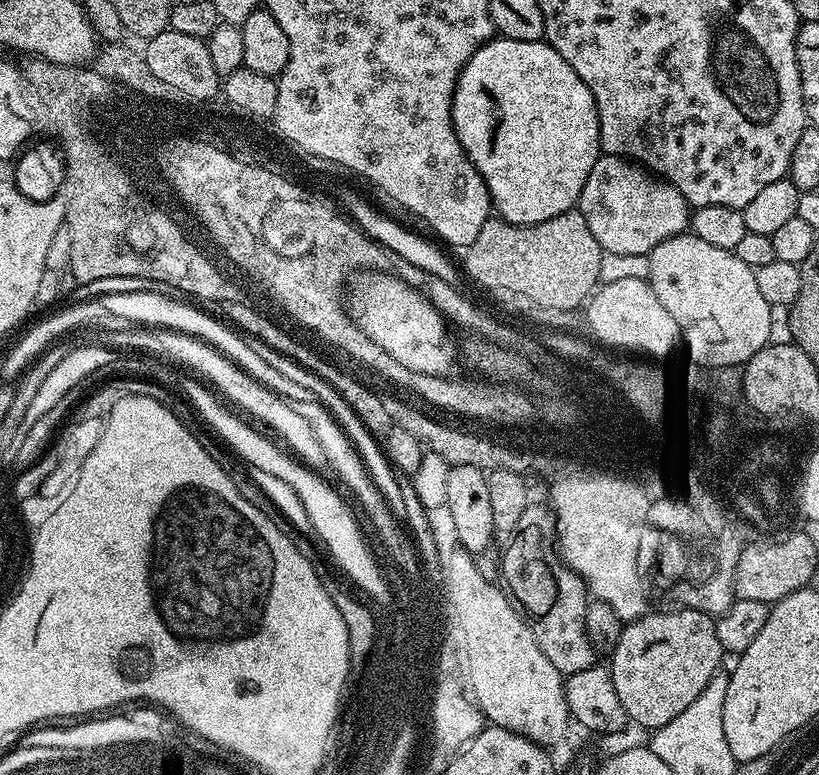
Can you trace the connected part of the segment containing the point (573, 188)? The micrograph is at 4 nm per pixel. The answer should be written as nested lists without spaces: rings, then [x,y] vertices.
[[[493,38],[487,44],[483,44],[466,62],[460,77],[456,80],[456,93],[452,96],[452,129],[456,132],[462,150],[468,155],[468,161],[476,167],[477,174],[484,179],[495,215],[511,224],[537,224],[546,222],[546,218],[558,218],[558,214],[573,211],[580,203],[582,186],[586,186],[586,178],[590,178],[590,170],[594,170],[594,162],[602,155],[600,123],[594,94],[590,94],[586,82],[582,82],[582,78],[574,74],[570,62],[566,62],[566,58],[562,58],[562,54],[558,54],[558,50],[551,48],[544,40],[518,42]]]

